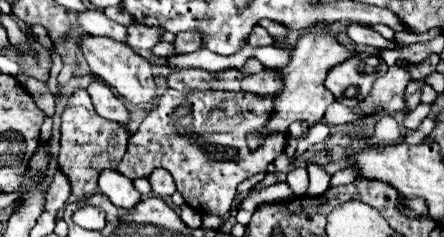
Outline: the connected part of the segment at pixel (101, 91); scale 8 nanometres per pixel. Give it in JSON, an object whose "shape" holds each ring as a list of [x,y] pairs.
{"shape":[[[100,78],[92,80],[92,84],[88,86],[88,94],[90,94],[92,102],[94,102],[96,112],[102,118],[118,122],[118,124],[122,124],[128,130],[128,126],[130,126],[130,112],[128,112],[128,108],[124,106],[124,102],[120,98],[116,98],[112,94],[112,90]]]}

